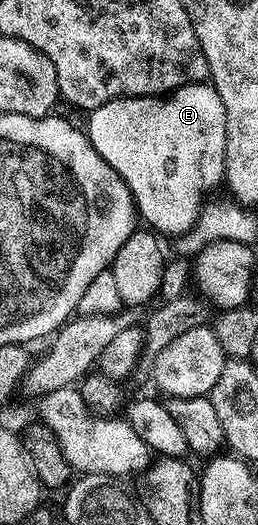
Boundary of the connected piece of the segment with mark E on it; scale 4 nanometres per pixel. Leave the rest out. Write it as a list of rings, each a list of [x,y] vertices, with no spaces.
[[[211,82],[188,83],[167,95],[125,95],[108,99],[106,105],[90,112],[86,126],[88,140],[98,153],[126,181],[141,220],[153,232],[174,237],[192,226],[207,191],[224,183],[226,161],[226,105]]]

